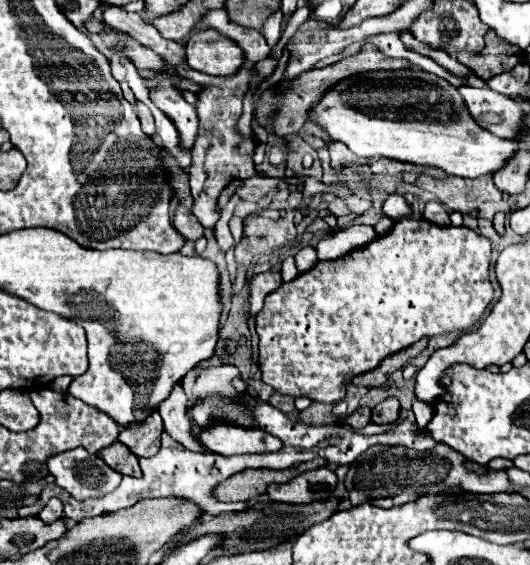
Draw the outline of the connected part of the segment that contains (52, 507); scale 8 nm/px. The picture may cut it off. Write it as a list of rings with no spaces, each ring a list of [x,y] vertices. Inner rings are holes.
[[[51,498],[51,500],[47,502],[47,506],[41,510],[39,518],[41,518],[45,524],[51,524],[51,522],[63,518],[63,504],[61,504],[61,500],[59,500],[59,498]]]

